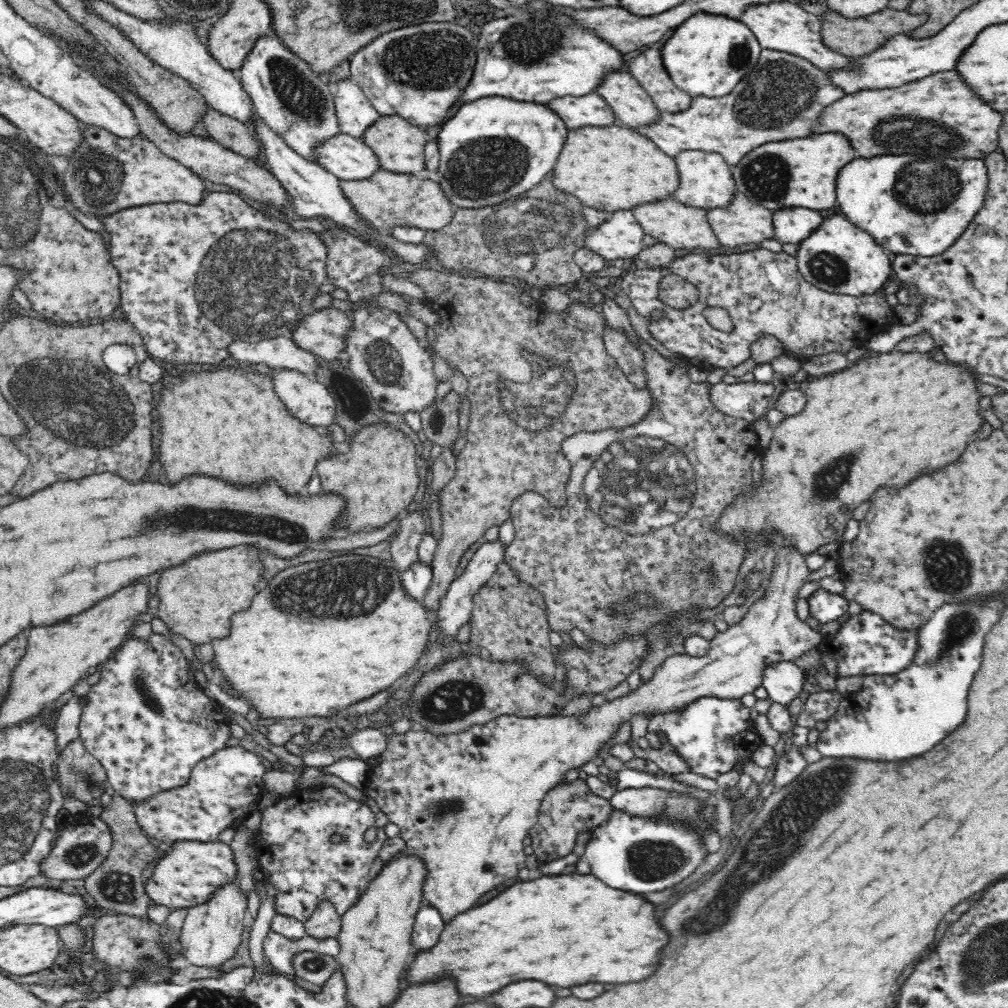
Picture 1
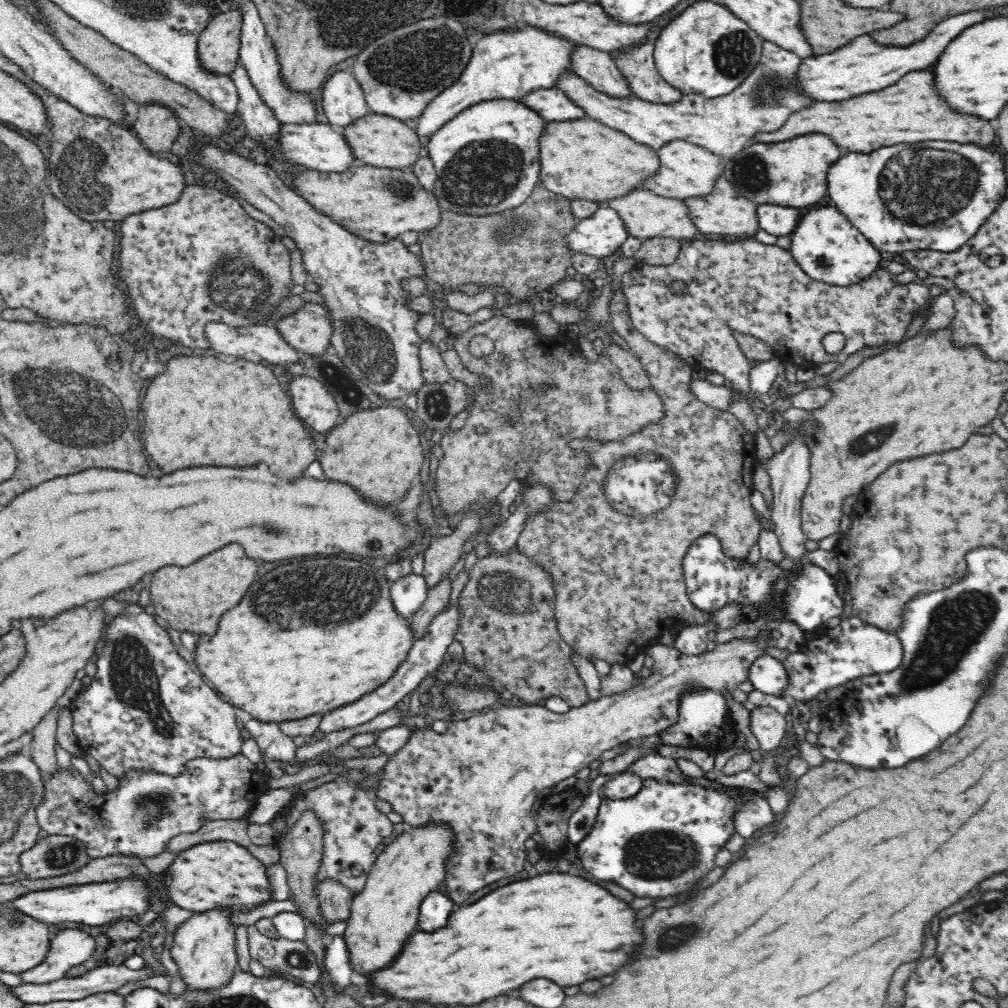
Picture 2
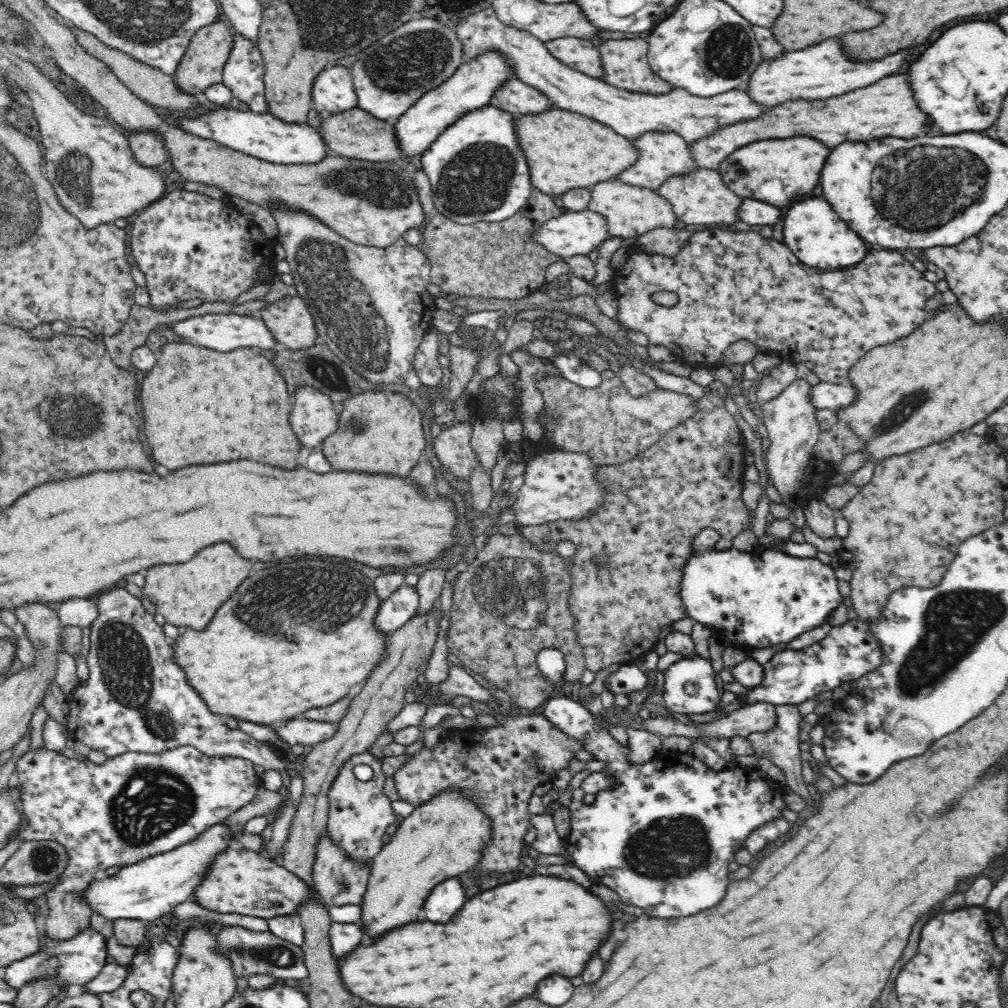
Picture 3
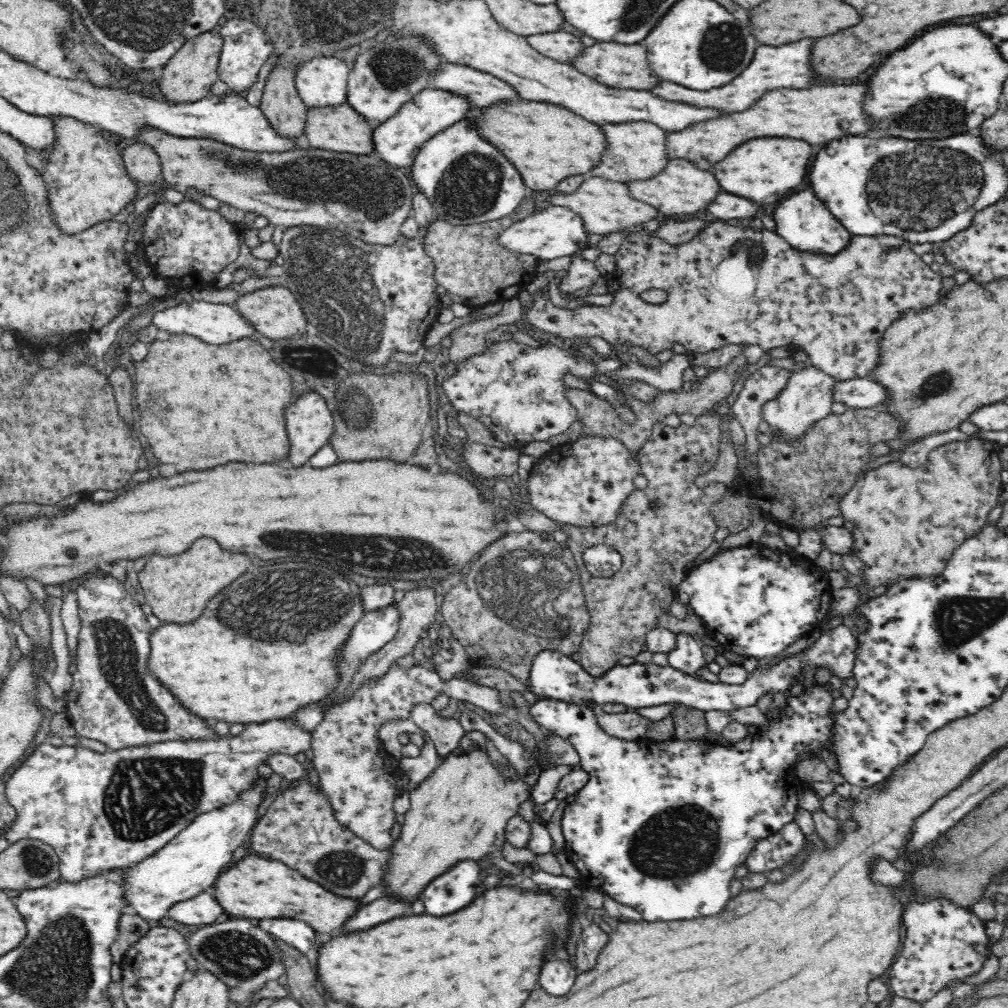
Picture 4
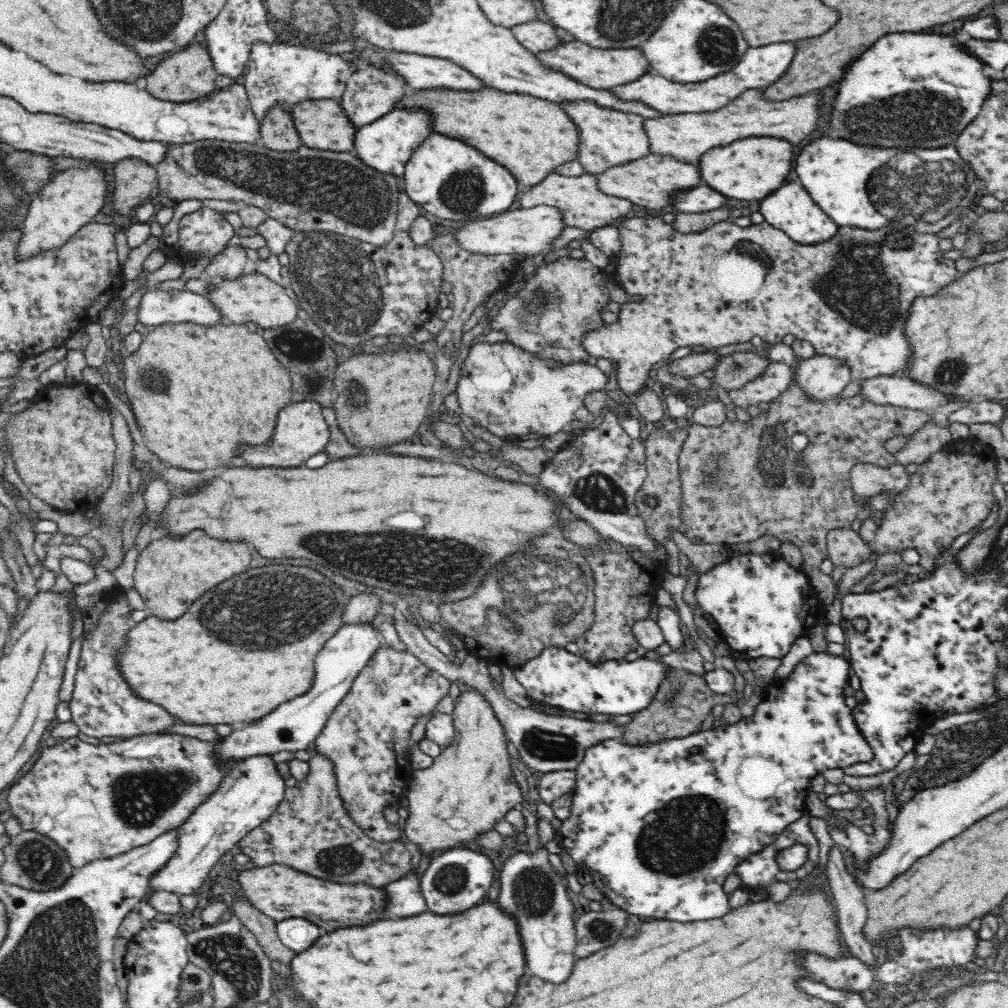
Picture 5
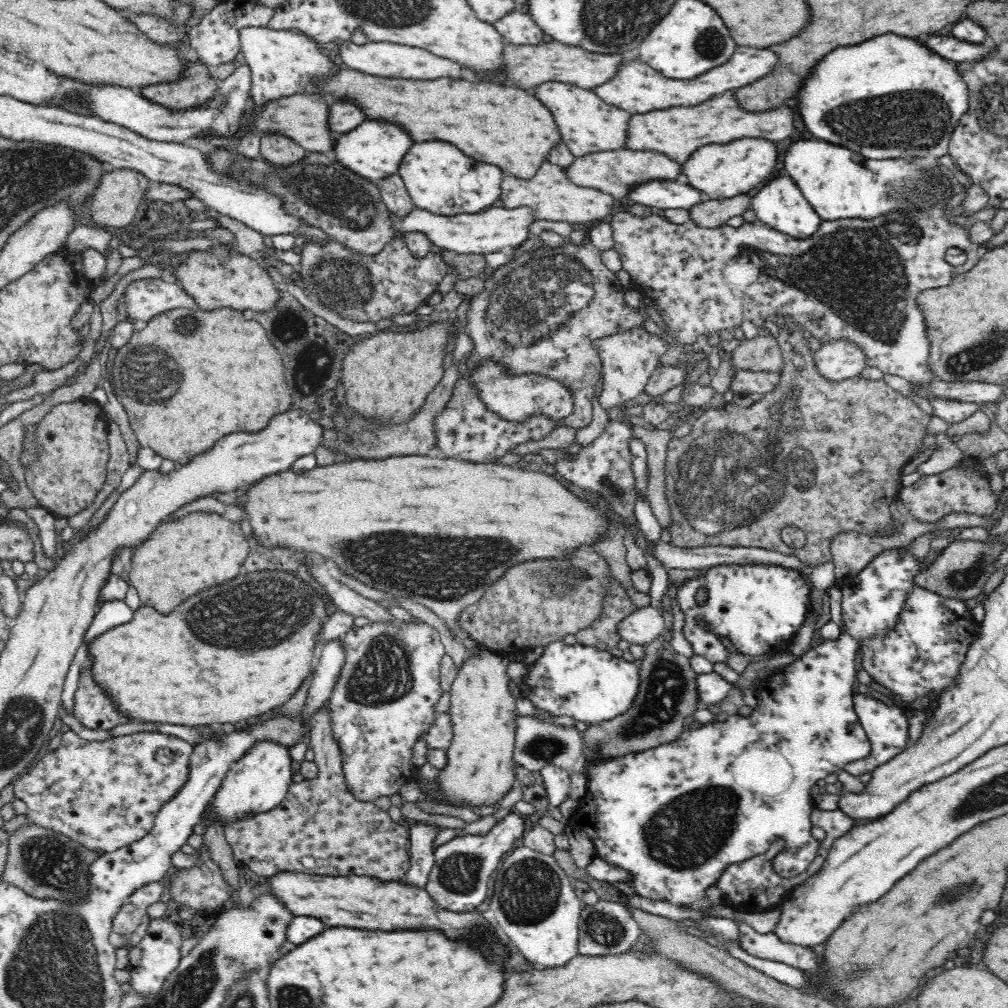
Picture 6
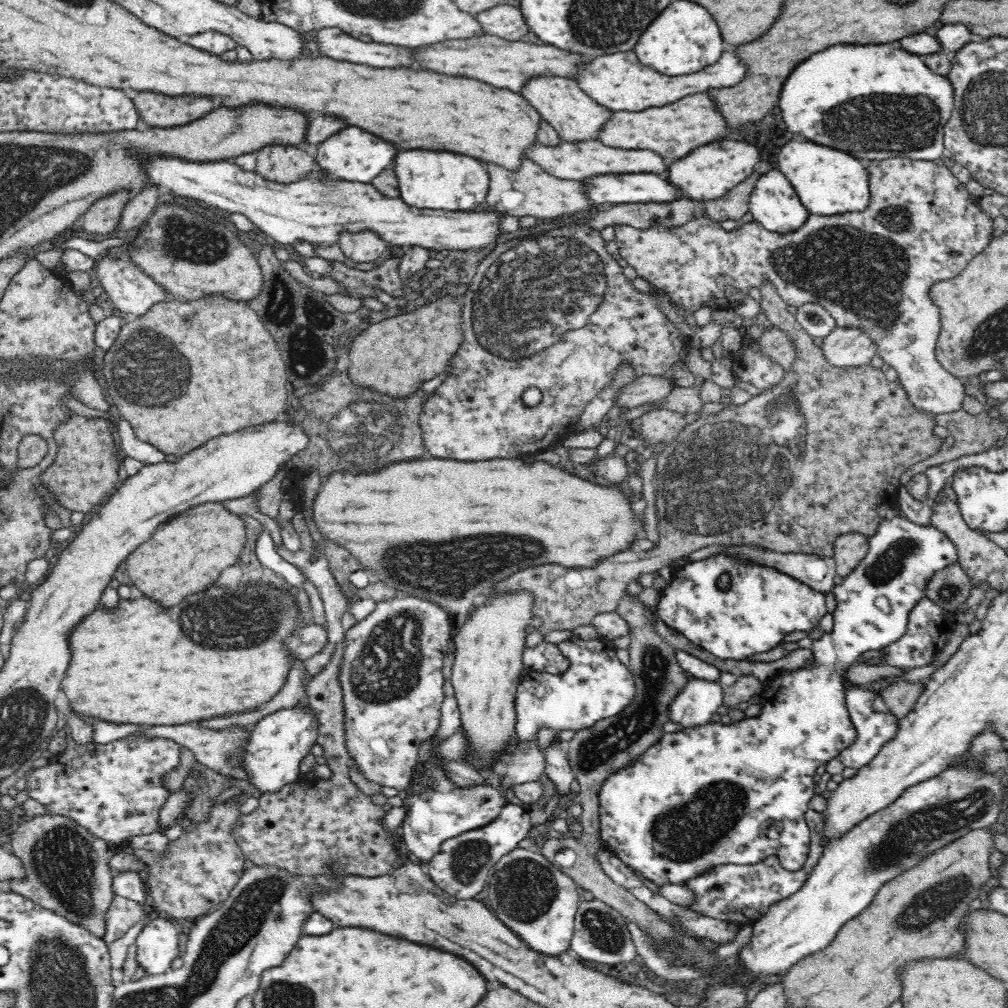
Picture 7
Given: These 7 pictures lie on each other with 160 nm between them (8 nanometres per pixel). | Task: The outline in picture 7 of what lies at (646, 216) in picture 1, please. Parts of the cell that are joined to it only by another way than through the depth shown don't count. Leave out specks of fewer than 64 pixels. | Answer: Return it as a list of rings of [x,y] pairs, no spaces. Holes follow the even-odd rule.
[[[528,157],[520,158],[520,166],[516,170],[496,166],[494,162],[484,162],[484,166],[489,178],[485,208],[494,212],[520,218],[533,216],[536,219],[556,219],[576,213],[587,215],[595,207],[581,193],[580,181],[556,178]]]

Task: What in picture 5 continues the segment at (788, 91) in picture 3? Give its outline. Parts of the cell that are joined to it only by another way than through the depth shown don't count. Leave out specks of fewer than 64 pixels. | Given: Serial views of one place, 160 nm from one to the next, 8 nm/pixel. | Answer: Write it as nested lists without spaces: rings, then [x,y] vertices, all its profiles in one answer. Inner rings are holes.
[[[784,42],[784,44],[770,44],[768,46],[750,47],[744,51],[739,58],[740,62],[736,62],[732,66],[732,70],[718,74],[714,78],[708,78],[704,82],[692,82],[692,84],[678,84],[678,82],[670,82],[666,78],[660,78],[658,74],[654,74],[652,70],[646,70],[640,78],[628,82],[628,84],[618,84],[614,88],[610,88],[610,95],[622,101],[622,103],[636,103],[638,105],[648,106],[648,109],[656,111],[660,114],[680,114],[684,112],[700,112],[700,110],[716,110],[720,106],[724,106],[724,102],[736,98],[738,94],[742,94],[744,90],[764,88],[770,86],[772,82],[776,82],[780,75],[784,74],[786,67],[792,60],[792,44]]]

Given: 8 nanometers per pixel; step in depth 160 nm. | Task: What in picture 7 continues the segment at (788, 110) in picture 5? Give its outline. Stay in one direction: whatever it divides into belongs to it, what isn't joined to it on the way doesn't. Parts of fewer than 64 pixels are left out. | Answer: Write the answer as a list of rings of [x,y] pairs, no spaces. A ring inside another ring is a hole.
[[[688,94],[672,104],[649,107],[640,112],[612,111],[596,137],[605,146],[651,150],[664,158],[664,162],[672,162],[672,158],[680,158],[680,154],[688,154],[688,150],[724,134],[724,122],[720,122],[720,116],[712,110],[712,102],[708,102],[704,94]]]

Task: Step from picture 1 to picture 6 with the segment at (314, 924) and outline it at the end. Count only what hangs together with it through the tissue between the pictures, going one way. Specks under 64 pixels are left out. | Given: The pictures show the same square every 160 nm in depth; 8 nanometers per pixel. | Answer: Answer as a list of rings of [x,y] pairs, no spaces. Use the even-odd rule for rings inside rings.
[[[326,701],[323,705],[320,705],[312,714],[307,722],[307,742],[309,747],[314,752],[314,762],[318,765],[320,772],[318,776],[314,779],[304,778],[301,782],[292,783],[289,786],[286,796],[269,811],[260,811],[259,813],[252,814],[248,817],[238,817],[234,821],[228,821],[222,824],[224,828],[224,836],[227,844],[231,847],[232,856],[238,861],[240,865],[243,865],[250,876],[268,877],[276,876],[280,872],[296,872],[304,873],[310,876],[328,876],[328,877],[347,877],[350,875],[360,875],[369,876],[384,879],[384,881],[389,881],[390,879],[401,879],[404,880],[408,869],[410,868],[409,854],[406,850],[409,848],[409,830],[407,823],[404,822],[394,822],[390,818],[390,814],[386,810],[380,810],[380,808],[372,801],[366,801],[366,799],[360,799],[352,793],[348,783],[346,783],[346,777],[344,777],[344,769],[342,764],[344,764],[344,759],[342,759],[342,749],[338,745],[338,739],[332,731],[332,713],[330,713],[330,703]]]

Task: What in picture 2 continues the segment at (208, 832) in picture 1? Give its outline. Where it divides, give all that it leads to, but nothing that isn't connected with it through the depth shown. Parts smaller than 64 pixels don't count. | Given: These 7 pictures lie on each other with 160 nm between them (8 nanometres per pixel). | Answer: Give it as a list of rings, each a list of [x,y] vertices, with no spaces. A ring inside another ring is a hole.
[[[242,753],[230,758],[200,757],[192,759],[180,774],[138,773],[124,774],[116,791],[96,794],[78,771],[67,772],[58,768],[54,774],[42,774],[44,794],[36,806],[37,822],[44,835],[64,835],[79,838],[87,849],[87,856],[104,858],[112,854],[130,857],[158,856],[167,850],[168,842],[179,835],[199,833],[207,821],[238,820],[246,818],[255,805],[256,795],[262,791],[262,775],[256,764]]]

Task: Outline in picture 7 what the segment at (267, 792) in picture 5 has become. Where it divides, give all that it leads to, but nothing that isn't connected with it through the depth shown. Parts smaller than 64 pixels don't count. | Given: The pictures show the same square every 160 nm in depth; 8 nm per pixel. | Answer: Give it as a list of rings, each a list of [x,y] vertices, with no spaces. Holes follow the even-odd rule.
[[[298,704],[293,708],[276,710],[260,720],[246,740],[244,770],[250,774],[248,782],[261,793],[280,790],[288,782],[298,780],[300,760],[312,752],[312,746],[320,738],[320,721],[310,706]]]

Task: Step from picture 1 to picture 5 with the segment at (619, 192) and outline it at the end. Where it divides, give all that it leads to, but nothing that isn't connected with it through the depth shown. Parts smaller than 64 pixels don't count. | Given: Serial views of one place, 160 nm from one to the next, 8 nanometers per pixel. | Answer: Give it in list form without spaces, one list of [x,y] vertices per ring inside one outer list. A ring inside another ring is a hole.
[[[482,86],[478,90],[450,90],[450,88],[424,88],[414,90],[412,94],[404,94],[396,108],[402,110],[420,110],[428,114],[432,120],[432,132],[438,132],[446,138],[462,140],[464,144],[476,148],[486,158],[504,166],[520,183],[534,186],[550,171],[566,160],[575,160],[578,154],[578,132],[572,121],[562,113],[559,104],[536,98],[530,94],[508,93],[490,86]]]

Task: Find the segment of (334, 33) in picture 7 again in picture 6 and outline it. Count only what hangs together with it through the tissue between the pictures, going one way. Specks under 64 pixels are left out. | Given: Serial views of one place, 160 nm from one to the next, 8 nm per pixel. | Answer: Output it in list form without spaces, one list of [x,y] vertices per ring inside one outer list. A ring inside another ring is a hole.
[[[344,40],[338,44],[338,56],[342,62],[350,68],[364,70],[368,74],[376,76],[396,76],[396,78],[440,78],[440,76],[450,76],[458,78],[462,68],[458,63],[447,58],[438,58],[430,54],[426,49],[417,46],[394,44],[393,42],[368,42],[358,46],[350,40]]]

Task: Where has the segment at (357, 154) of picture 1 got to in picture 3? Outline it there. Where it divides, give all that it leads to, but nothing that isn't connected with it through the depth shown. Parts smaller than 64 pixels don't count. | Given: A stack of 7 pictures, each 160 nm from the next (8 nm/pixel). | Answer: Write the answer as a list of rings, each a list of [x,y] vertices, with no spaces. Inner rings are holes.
[[[218,108],[214,112],[208,112],[198,118],[184,118],[182,120],[184,132],[192,132],[192,135],[216,143],[224,144],[224,147],[234,148],[238,153],[244,152],[250,156],[261,158],[273,163],[316,163],[324,157],[332,154],[325,146],[321,130],[311,125],[299,124],[299,122],[284,122],[276,118],[272,113],[260,114],[255,112],[240,112],[234,108]]]

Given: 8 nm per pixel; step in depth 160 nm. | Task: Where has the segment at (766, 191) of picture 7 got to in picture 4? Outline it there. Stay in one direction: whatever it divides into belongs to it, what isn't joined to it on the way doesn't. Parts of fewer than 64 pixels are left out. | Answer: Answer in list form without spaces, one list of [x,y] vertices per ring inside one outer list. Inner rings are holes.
[[[808,190],[792,194],[788,200],[784,200],[774,210],[774,220],[776,220],[776,232],[798,251],[815,255],[836,255],[849,244],[848,229],[840,226],[840,221],[828,212],[828,208],[820,202],[820,198],[816,198],[816,194]]]

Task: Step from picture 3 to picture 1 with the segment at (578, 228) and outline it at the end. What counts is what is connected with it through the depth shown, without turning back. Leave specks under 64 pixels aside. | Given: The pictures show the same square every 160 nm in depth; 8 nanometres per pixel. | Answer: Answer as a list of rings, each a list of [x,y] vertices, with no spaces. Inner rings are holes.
[[[618,210],[611,214],[604,223],[600,223],[597,227],[592,227],[587,232],[584,246],[599,254],[605,260],[628,260],[638,256],[639,252],[646,247],[642,240],[644,240],[644,229],[642,225],[636,221],[634,213],[631,210]]]

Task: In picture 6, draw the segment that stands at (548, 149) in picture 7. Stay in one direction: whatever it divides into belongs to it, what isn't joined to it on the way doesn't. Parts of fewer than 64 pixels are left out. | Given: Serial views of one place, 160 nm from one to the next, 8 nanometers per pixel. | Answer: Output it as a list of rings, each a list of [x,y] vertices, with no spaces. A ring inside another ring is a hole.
[[[604,150],[574,155],[574,162],[568,168],[563,168],[563,173],[578,186],[596,187],[610,193],[614,199],[622,199],[632,185],[654,179],[676,180],[680,176],[680,166],[665,154],[653,151]]]

